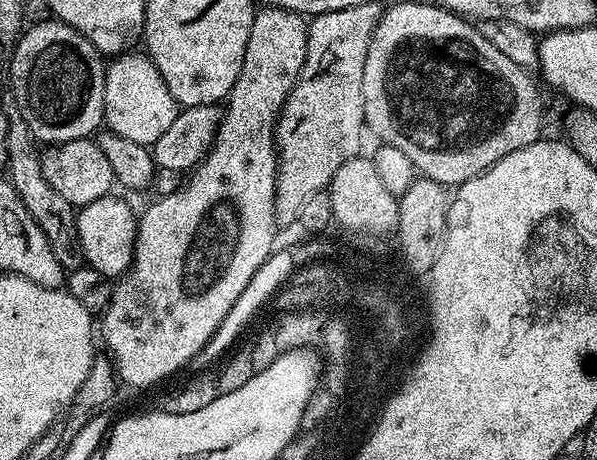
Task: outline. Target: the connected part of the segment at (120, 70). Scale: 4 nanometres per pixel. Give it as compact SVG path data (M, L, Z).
M126 52L124 54L116 55L105 67L105 121L104 125L107 127L108 133L118 134L125 137L127 140L135 140L135 144L143 144L147 147L152 147L155 140L159 140L159 136L163 136L163 132L167 132L167 128L171 128L172 122L177 115L179 104L171 96L171 92L167 88L167 84L163 80L163 76L159 72L159 68L155 68L155 64L149 59L148 53L140 52Z

